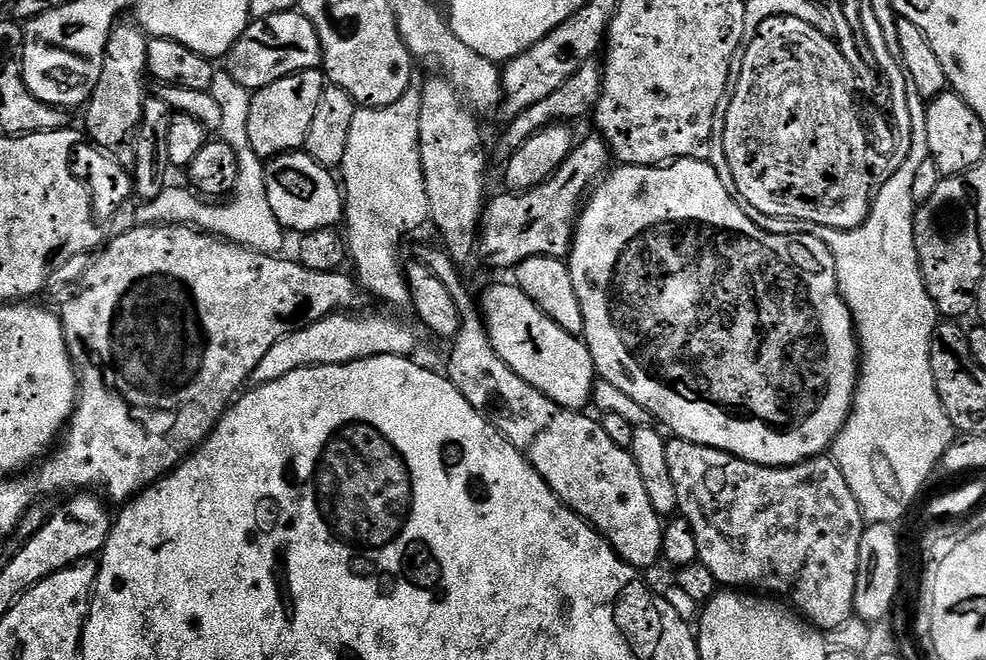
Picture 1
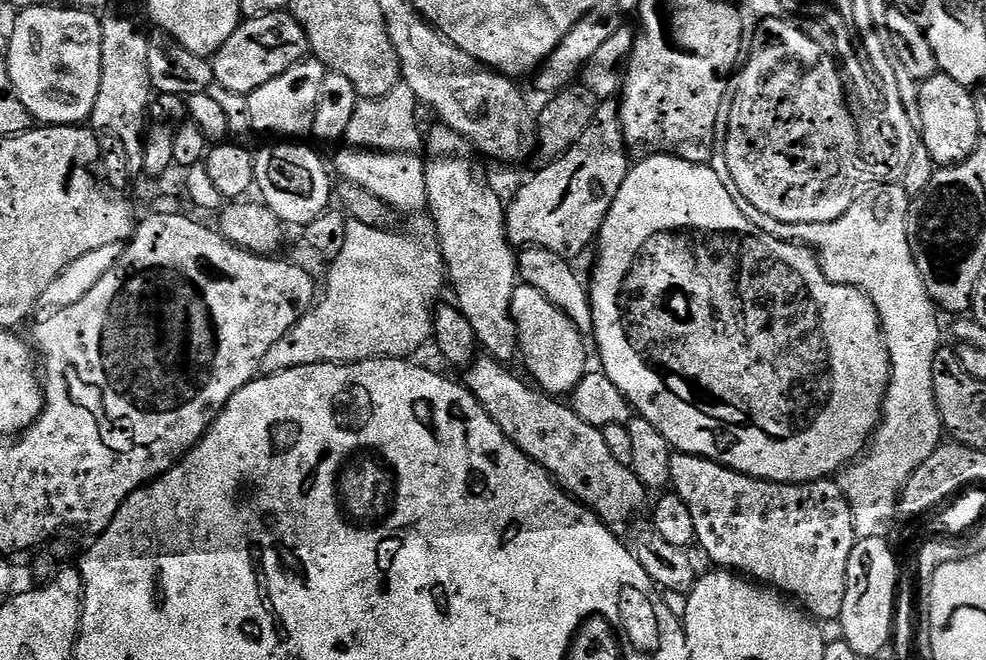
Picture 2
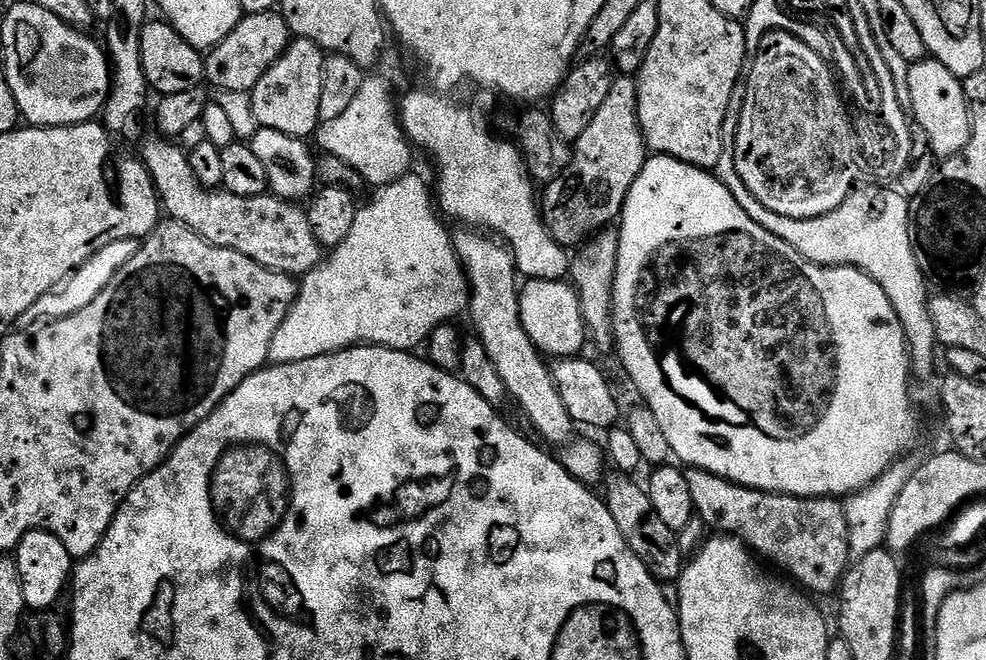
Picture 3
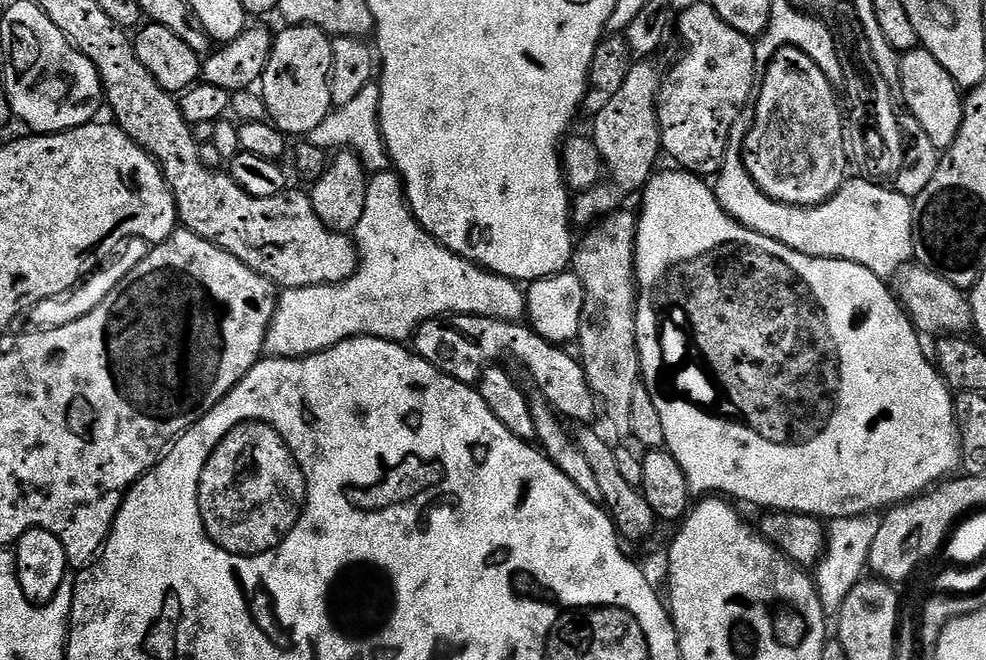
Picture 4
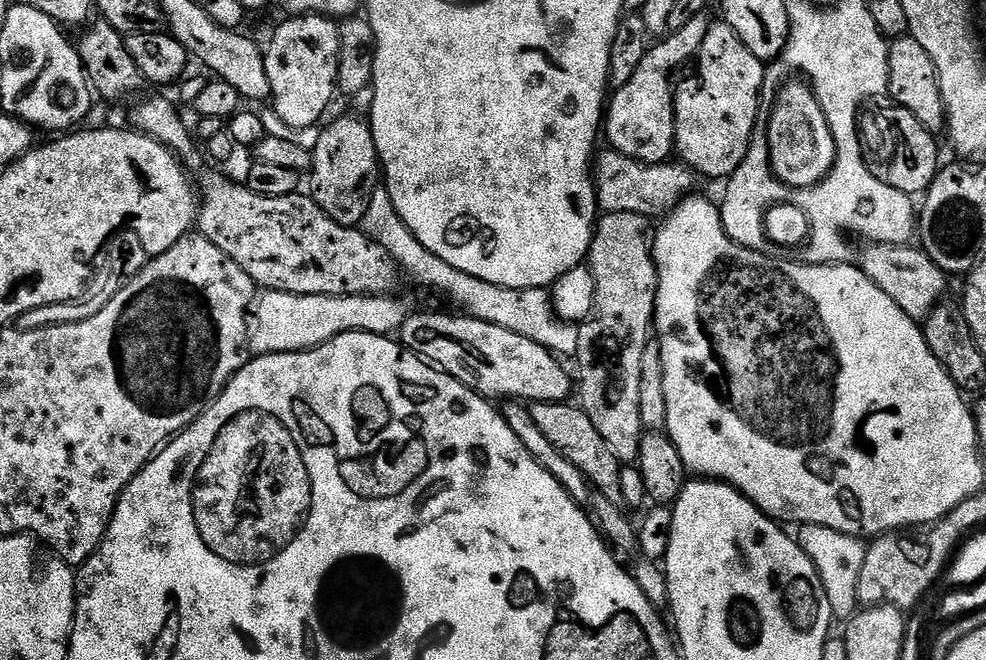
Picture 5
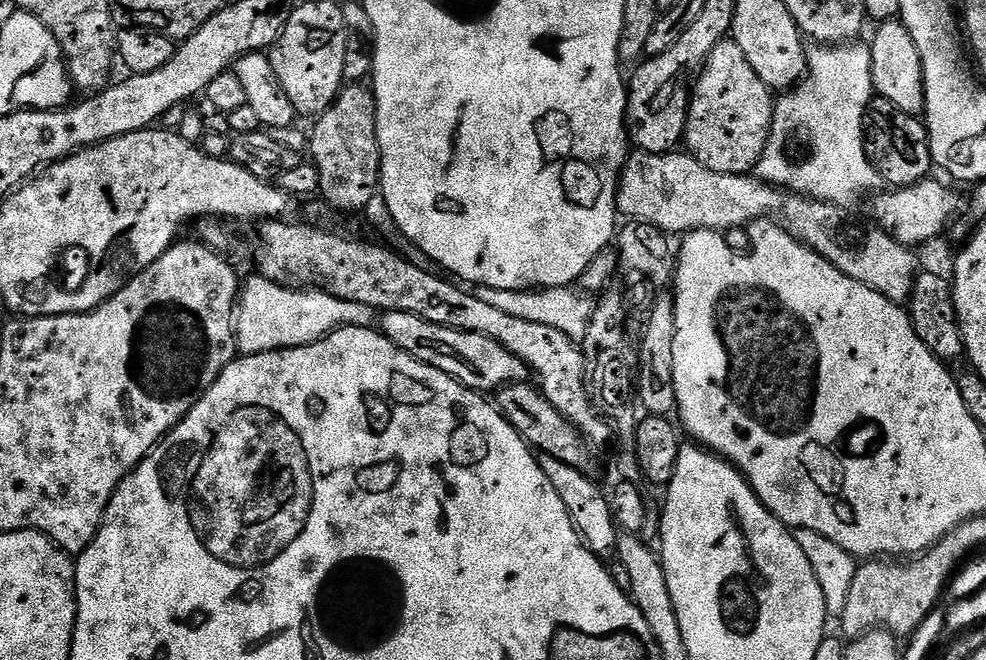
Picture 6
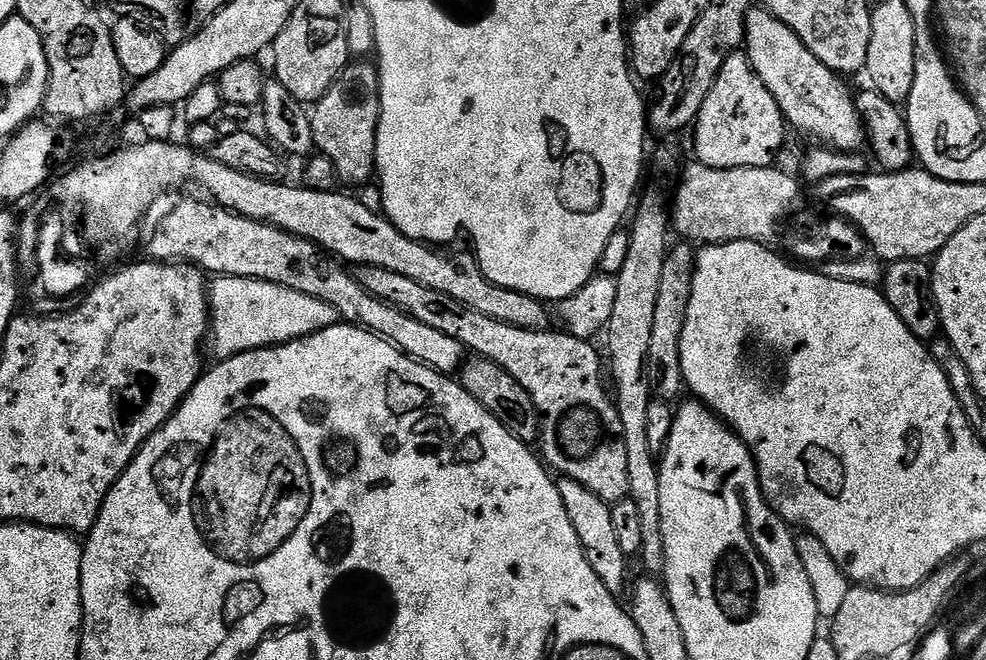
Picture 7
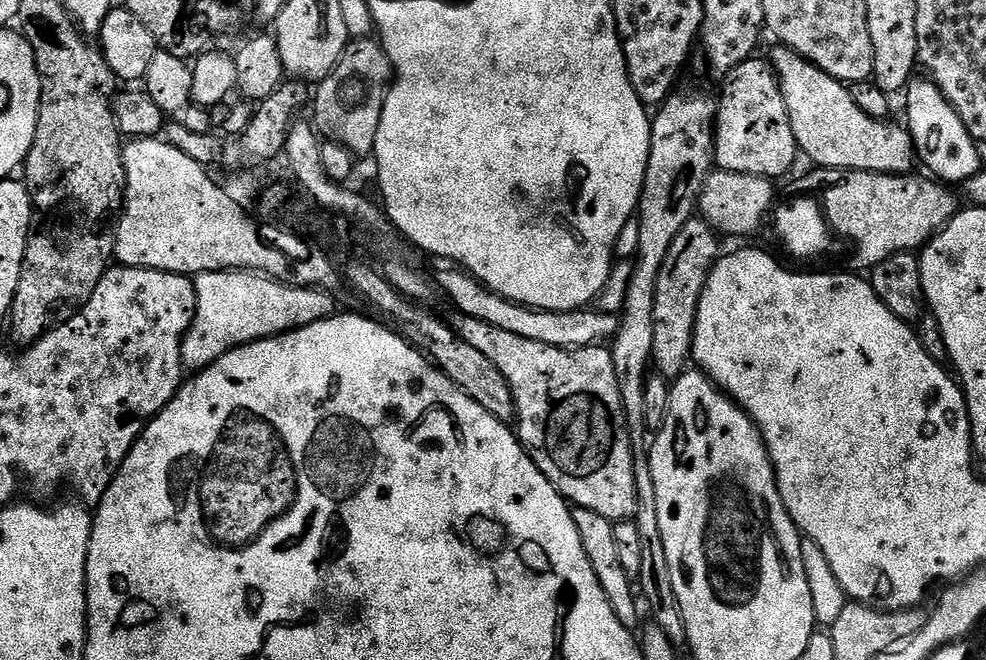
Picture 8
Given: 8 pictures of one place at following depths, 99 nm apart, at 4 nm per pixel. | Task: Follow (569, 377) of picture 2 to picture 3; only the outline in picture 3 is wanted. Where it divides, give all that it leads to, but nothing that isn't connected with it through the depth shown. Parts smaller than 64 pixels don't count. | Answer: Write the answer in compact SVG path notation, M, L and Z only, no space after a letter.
M530 280L520 284L520 317L530 342L548 358L576 358L586 344L586 329L580 299L571 283L564 280Z

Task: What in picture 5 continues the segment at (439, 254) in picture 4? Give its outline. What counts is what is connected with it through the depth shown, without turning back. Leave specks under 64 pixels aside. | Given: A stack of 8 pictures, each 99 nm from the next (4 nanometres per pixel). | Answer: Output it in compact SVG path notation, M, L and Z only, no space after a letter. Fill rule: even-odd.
M378 186L374 190L374 198L370 198L370 210L366 210L364 215L362 230L371 240L376 240L383 248L387 248L388 253L396 259L397 265L402 266L407 275L409 272L422 287L433 288L434 291L449 296L460 307L457 309L463 310L467 315L476 320L490 322L494 326L502 326L505 330L514 330L514 334L522 334L522 338L530 338L530 342L538 342L538 346L546 346L546 350L556 353L557 357L575 358L578 354L579 327L558 319L552 305L552 293L548 288L499 288L490 282L482 282L482 278L474 278L462 270L454 270L454 266L450 266L446 262L442 262L442 258L430 254L430 250L426 250L426 246L422 246L422 242L418 242L418 238L414 238L414 234L410 234L410 230L404 225L402 218L398 218L398 210L394 210L394 202L390 202L387 188ZM265 291L259 297L258 303L254 308L254 327L250 332L250 348L256 356L269 356L270 354L278 354L279 352L304 352L308 348L317 348L319 344L325 344L328 340L333 340L336 336L341 336L344 332L372 332L375 336L388 336L389 334L399 333L400 327L404 325L404 321L408 319L409 309L404 309L404 304L400 300L396 300L395 295L391 296L295 296L294 294L286 294L285 292L269 292Z

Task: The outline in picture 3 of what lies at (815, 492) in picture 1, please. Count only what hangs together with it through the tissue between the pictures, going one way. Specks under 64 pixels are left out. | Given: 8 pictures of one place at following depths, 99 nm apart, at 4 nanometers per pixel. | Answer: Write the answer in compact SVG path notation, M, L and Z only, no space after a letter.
M701 468L691 469L687 477L696 516L704 519L713 528L713 533L735 536L757 557L765 556L782 571L789 572L784 574L809 593L817 592L824 596L839 589L844 573L850 567L846 514L839 499L759 492L756 488L747 488L732 480L703 472Z

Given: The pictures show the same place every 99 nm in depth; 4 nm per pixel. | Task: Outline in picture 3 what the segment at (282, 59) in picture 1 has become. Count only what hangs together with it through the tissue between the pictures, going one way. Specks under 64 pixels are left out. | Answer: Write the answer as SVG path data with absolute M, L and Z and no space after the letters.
M279 11L250 12L241 15L238 26L218 42L204 56L204 79L213 89L221 88L224 92L251 93L254 86L282 58L282 54L288 49L294 37L288 28L288 22Z

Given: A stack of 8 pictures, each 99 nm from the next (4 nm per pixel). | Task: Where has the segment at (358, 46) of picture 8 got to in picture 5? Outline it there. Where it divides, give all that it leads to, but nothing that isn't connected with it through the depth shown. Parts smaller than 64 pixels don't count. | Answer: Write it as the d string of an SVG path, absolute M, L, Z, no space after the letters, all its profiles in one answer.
M344 116L341 120L334 121L328 129L325 127L318 138L318 146L312 152L310 177L312 177L311 198L324 213L334 218L334 222L347 228L363 225L366 210L370 210L370 198L374 198L374 190L382 180L380 155L374 146L371 123L367 119L355 120L352 116Z

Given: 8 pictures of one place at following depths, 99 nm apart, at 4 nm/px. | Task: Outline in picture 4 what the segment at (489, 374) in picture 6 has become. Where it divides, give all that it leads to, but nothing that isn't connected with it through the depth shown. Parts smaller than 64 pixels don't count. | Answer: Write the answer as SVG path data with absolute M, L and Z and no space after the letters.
M441 316L438 320L427 320L417 330L414 343L416 355L430 362L439 372L470 385L475 385L487 368L493 367L497 362L504 362L509 356L528 371L529 378L536 383L535 391L543 396L545 402L552 405L552 409L565 421L577 420L577 425L588 426L593 423L592 419L598 416L598 401L590 390L590 382L586 382L583 364L573 353L571 356L568 350L542 338L527 323L493 320L491 316Z

